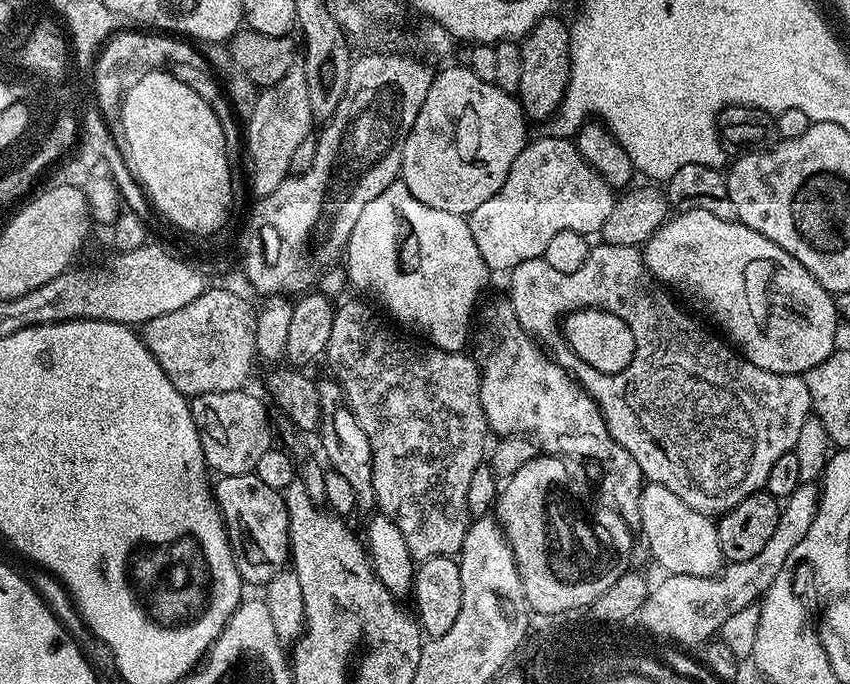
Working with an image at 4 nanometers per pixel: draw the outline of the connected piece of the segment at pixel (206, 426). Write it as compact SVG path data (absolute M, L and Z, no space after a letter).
M230 390L193 396L190 400L194 426L202 442L204 462L220 476L255 473L258 458L274 447L272 424L268 421L269 405L249 390Z

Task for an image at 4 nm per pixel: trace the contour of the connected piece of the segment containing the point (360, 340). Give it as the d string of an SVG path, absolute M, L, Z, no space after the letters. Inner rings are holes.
M352 300L349 304L337 307L334 311L334 322L330 326L330 342L326 353L328 368L332 371L334 379L340 383L344 391L343 403L358 418L358 426L366 432L366 438L372 451L372 481L374 482L374 494L379 511L388 516L398 530L402 530L402 538L406 538L406 546L410 550L413 561L419 562L429 560L435 556L455 557L459 553L464 533L466 531L466 520L464 516L468 512L468 491L470 490L470 478L474 478L474 470L481 467L483 458L486 456L486 444L484 439L490 436L490 429L486 422L486 414L482 410L480 401L480 365L471 355L466 356L463 351L447 352L444 349L429 346L424 342L411 344L408 340L399 340L370 309L367 303L359 304Z

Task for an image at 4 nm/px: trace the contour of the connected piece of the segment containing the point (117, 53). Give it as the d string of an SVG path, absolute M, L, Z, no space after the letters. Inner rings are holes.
M156 30L115 31L103 44L95 64L90 69L92 76L92 92L100 99L98 108L105 116L119 117L120 101L124 99L126 85L133 78L153 70L163 69L165 66L181 64L182 66L205 67L203 56L195 43L184 38L177 38L172 34L161 34Z

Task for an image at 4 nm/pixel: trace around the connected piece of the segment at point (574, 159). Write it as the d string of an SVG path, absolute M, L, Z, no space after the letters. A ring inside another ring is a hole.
M549 134L541 140L535 140L525 144L518 158L514 158L514 166L510 166L510 174L506 174L506 182L502 182L500 189L466 218L470 234L474 234L478 254L493 273L507 274L522 262L541 259L546 245L553 240L554 234L562 234L562 230L599 233L606 218L610 218L610 210L614 210L618 199L614 189L588 165L586 158L582 158L571 139Z

